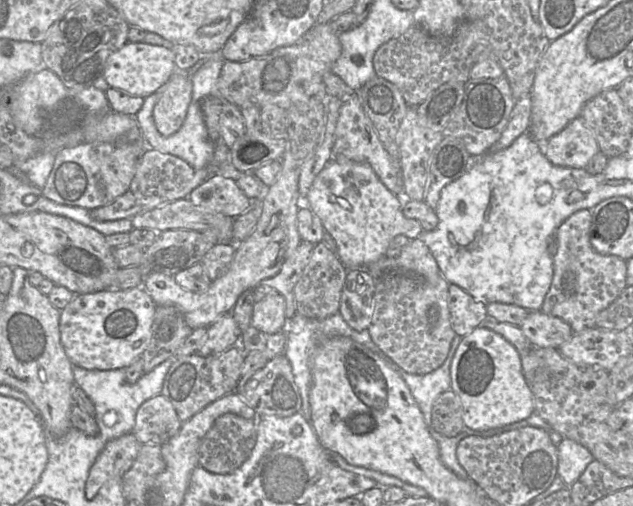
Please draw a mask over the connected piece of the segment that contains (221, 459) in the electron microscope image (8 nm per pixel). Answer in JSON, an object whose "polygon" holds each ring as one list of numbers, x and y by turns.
{"polygon":[[233,413,219,416,201,439,198,447,199,466,215,474,229,474,250,456,257,440,256,419,245,419]]}

